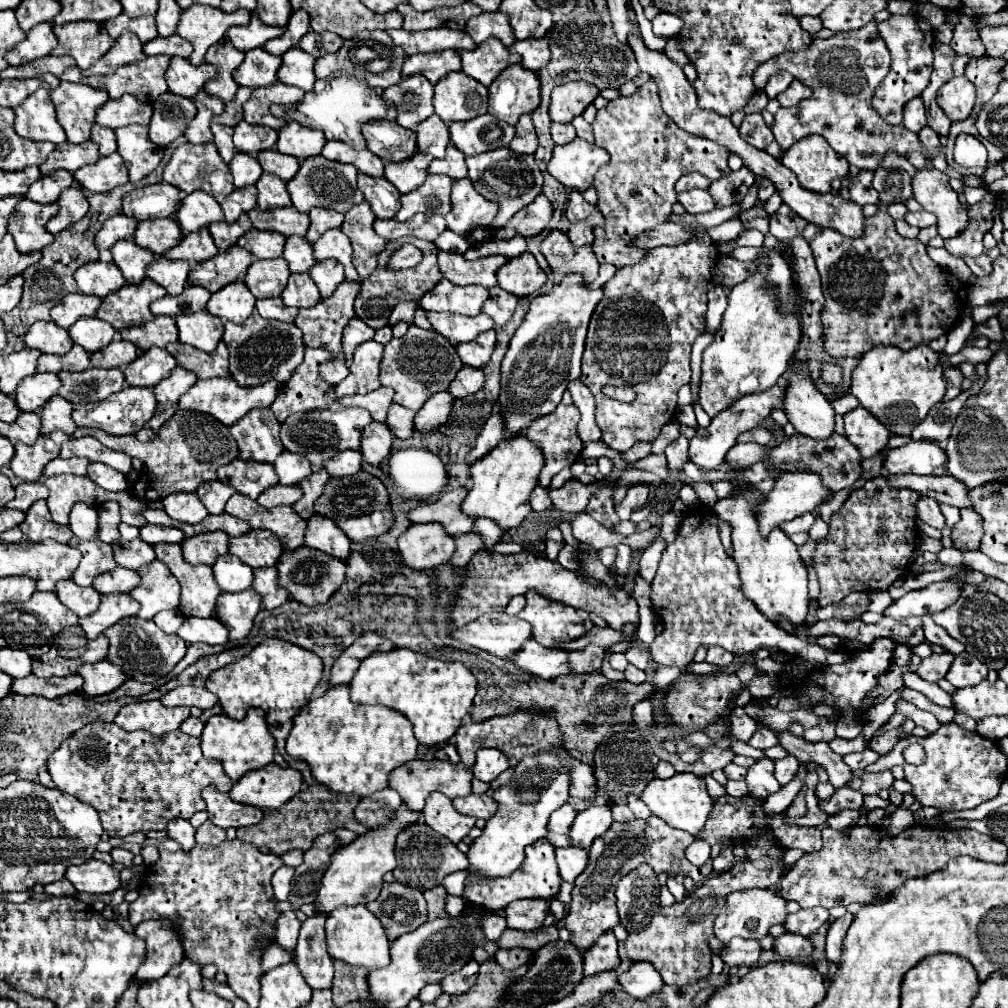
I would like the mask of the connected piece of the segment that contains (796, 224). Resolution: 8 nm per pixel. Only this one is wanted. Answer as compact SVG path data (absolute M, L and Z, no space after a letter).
M782 204L770 218L770 234L778 240L788 242L788 238L796 238L796 234L802 234L806 224L806 220L796 218L796 214L792 214L792 210L788 210L788 206Z

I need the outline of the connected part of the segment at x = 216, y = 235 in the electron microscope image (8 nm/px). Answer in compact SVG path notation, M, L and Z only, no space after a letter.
M242 214L242 216L238 218L238 222L234 222L234 224L218 222L218 224L208 226L208 230L210 230L210 234L212 234L212 238L214 238L214 242L216 242L216 246L218 246L220 250L228 250L228 246L234 246L236 240L238 240L242 234L246 234L248 230L252 230L252 228L254 228L254 226L252 226L252 222L250 222L250 218L248 218L246 214Z

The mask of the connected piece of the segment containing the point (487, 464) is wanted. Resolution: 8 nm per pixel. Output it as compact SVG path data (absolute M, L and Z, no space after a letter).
M520 434L520 438L504 438L494 450L490 450L480 462L470 468L472 488L462 502L462 512L474 518L490 518L504 530L520 526L520 522L532 512L530 494L538 486L538 474L544 466L540 448Z

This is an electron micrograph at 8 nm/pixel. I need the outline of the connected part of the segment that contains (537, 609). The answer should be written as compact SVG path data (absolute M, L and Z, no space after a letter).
M528 590L526 608L518 616L532 624L532 636L546 648L558 648L558 640L574 640L586 634L584 622L572 606L548 602L536 590Z

